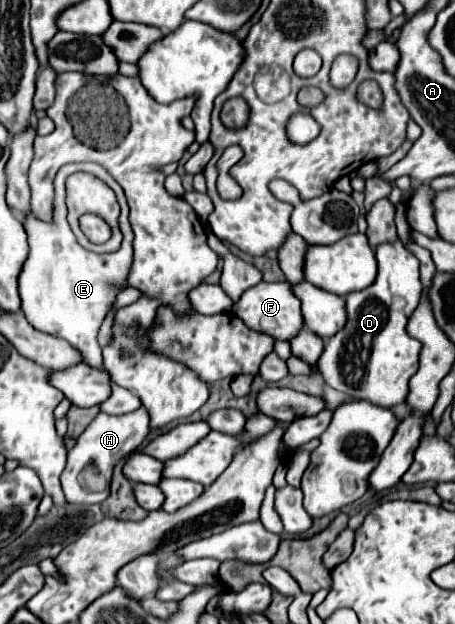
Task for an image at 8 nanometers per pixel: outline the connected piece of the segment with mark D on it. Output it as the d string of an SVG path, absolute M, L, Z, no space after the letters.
M401 239L381 243L375 249L379 273L377 281L346 297L347 325L333 337L325 339L325 351L317 367L329 387L355 399L367 399L373 405L391 409L405 403L409 395L409 379L417 373L417 357L421 343L407 335L405 325L419 303L421 281L419 261L409 253Z

